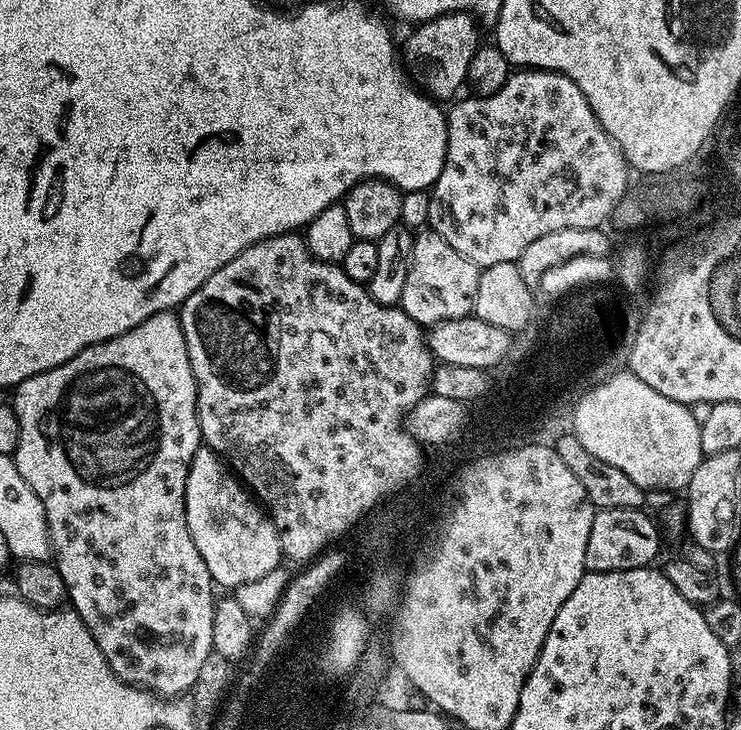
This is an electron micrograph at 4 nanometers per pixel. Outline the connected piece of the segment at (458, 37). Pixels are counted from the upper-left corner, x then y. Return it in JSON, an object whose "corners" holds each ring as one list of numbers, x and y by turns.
{"corners":[[448,12,419,23,406,42,409,56,426,65,426,84,429,88,427,91,439,101,445,102,444,100,450,97,453,99,460,86,464,86,467,81,470,60,482,40,475,21,477,22,477,19,471,13]]}

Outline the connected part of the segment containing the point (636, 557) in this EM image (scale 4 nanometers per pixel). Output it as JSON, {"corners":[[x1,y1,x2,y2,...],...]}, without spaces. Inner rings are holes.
{"corners":[[601,508,590,526,590,538,586,538,585,569,589,572,621,572,646,568,660,552,662,532,657,521,638,508]]}

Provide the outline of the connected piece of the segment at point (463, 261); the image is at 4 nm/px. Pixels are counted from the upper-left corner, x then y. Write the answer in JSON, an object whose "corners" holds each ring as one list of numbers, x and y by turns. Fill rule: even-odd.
{"corners":[[420,230,412,242,412,261,406,274,406,286,402,286,399,307,421,326,440,324,444,320,457,320,473,315,481,269,470,258,458,254,446,238,434,230]]}

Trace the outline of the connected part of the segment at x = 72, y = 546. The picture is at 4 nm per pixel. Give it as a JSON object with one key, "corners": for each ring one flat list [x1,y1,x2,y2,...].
{"corners":[[172,310,159,312,121,336,91,344,62,366,26,378,16,385,14,395,14,407,20,423,20,441,14,453,18,474,26,478,46,510,54,563,64,585,68,587,67,599,70,604,72,600,71,607,92,631,98,650,102,650,106,662,123,684,131,684,133,688,141,688,160,698,180,698,183,692,191,693,202,664,212,653,216,600,212,596,212,575,210,570,206,570,206,562,202,562,202,554,198,554,198,546,194,546,194,538,190,538,190,526,186,522,184,491,188,467,196,451,202,447,202,437,196,417,196,379,190,366,190,354,186,350,184,327,180,325,179,315]]}

